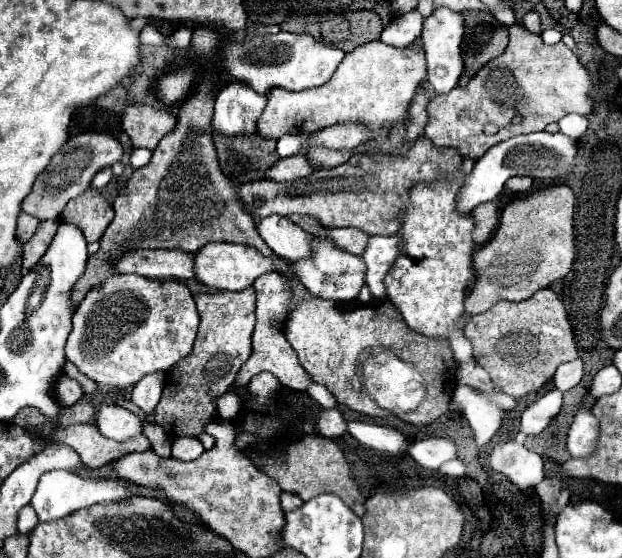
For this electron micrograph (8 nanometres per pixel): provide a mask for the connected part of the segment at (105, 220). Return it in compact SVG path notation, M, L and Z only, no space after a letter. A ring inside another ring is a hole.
M93 187L87 189L87 193L83 193L81 197L69 201L65 213L61 213L61 221L69 221L81 227L87 243L99 241L109 223L113 221L113 217L115 217L113 207Z

